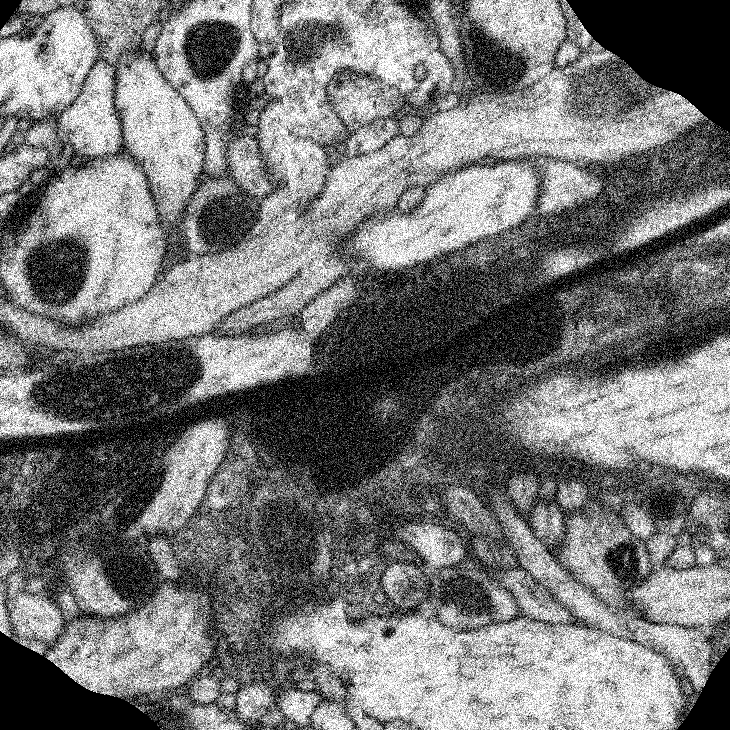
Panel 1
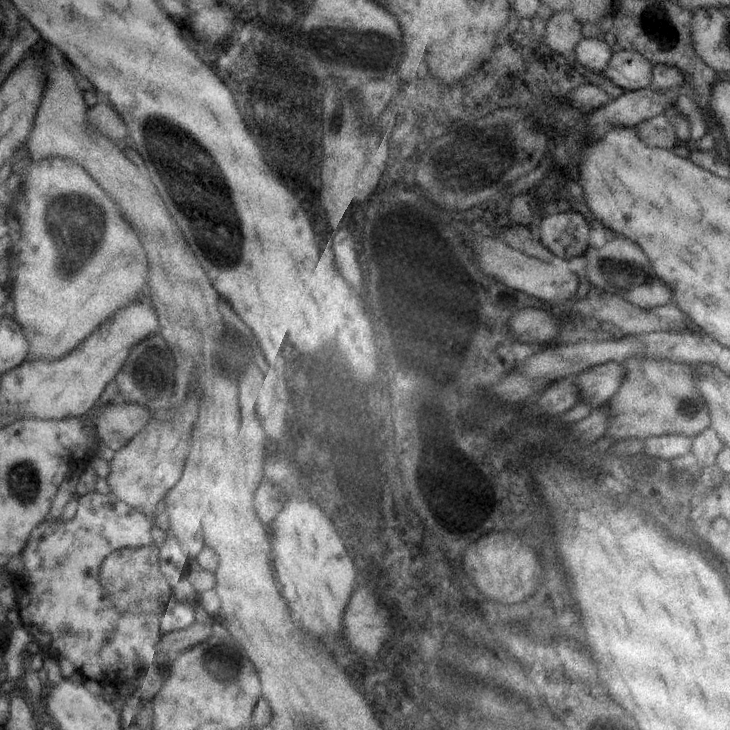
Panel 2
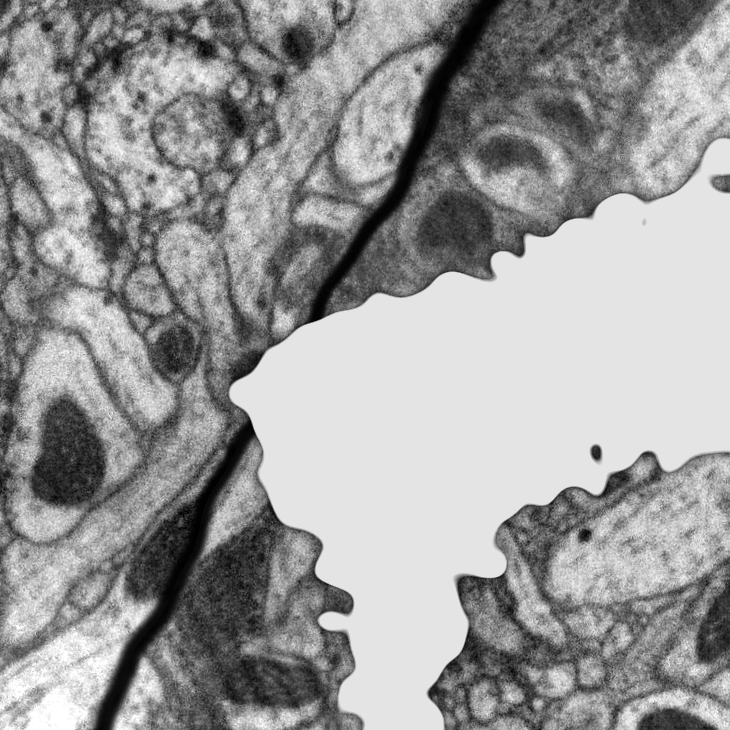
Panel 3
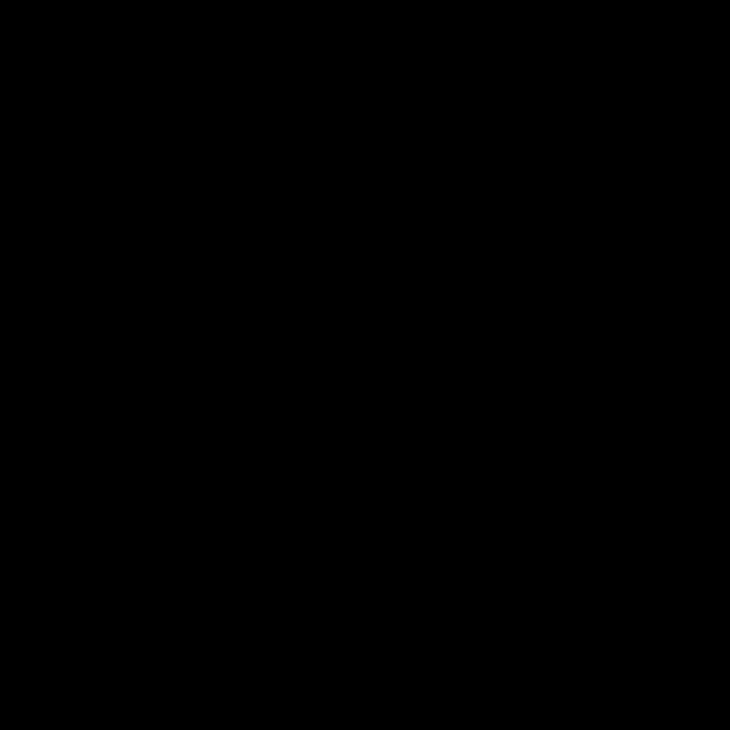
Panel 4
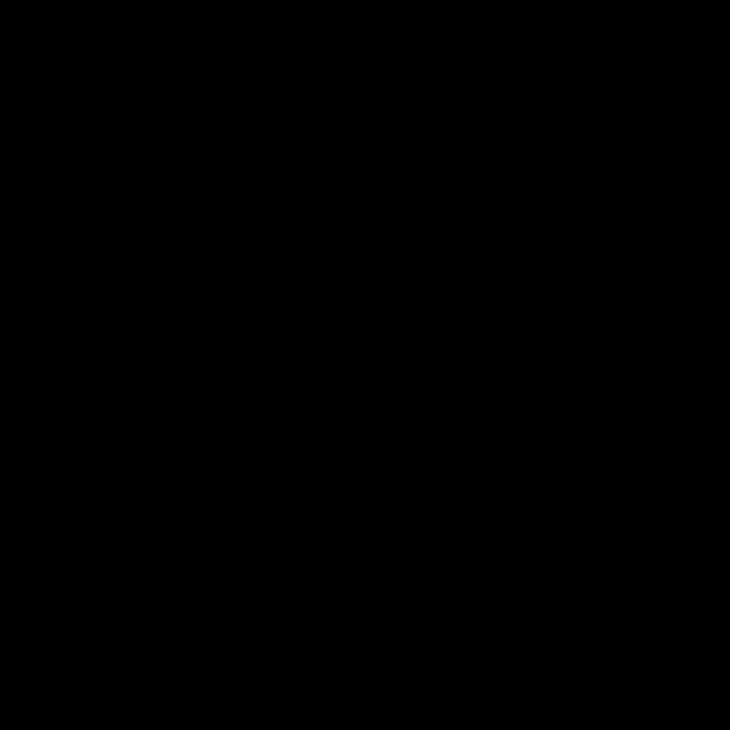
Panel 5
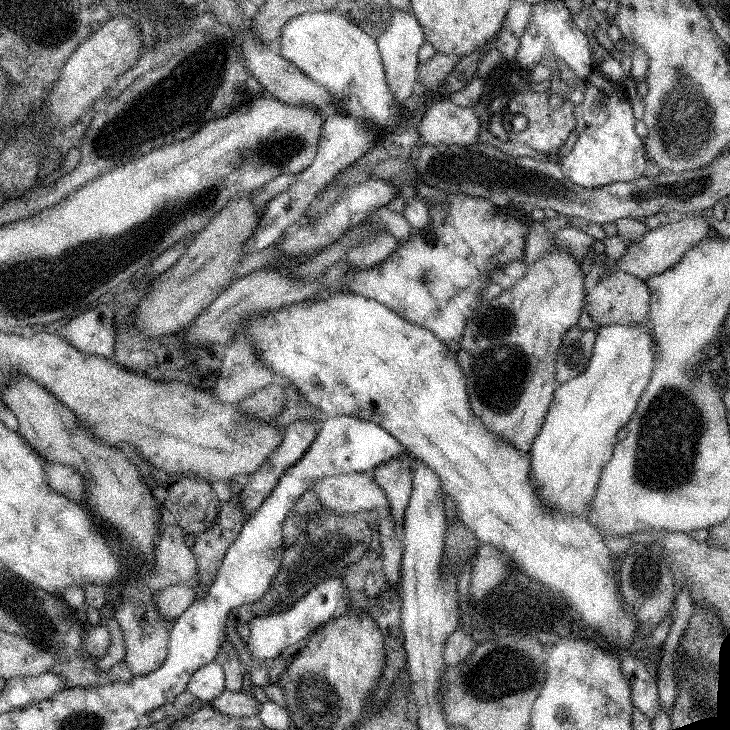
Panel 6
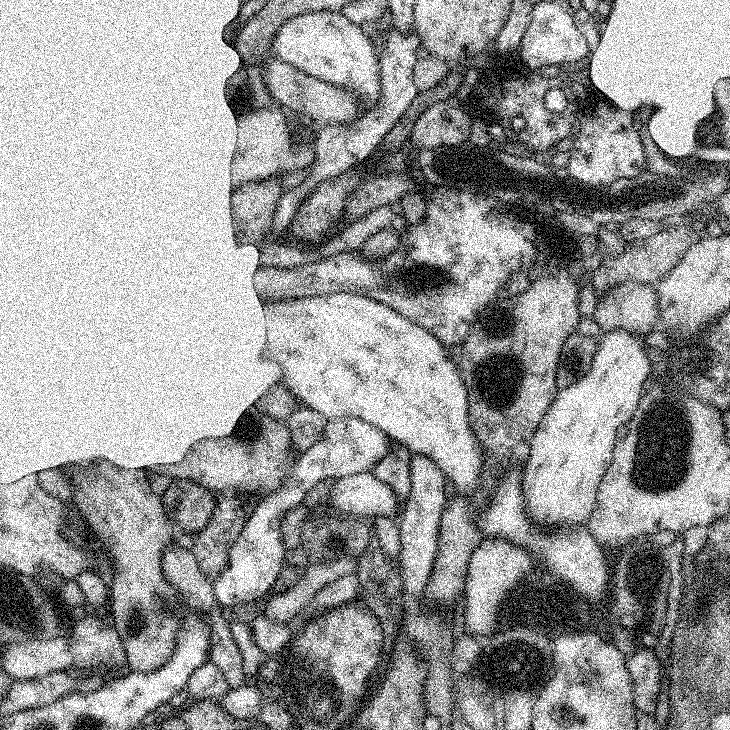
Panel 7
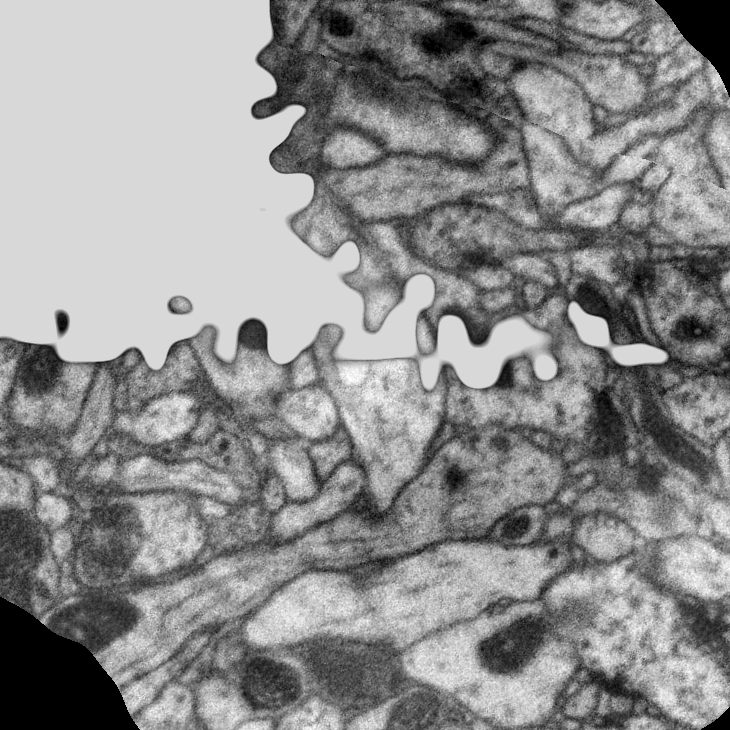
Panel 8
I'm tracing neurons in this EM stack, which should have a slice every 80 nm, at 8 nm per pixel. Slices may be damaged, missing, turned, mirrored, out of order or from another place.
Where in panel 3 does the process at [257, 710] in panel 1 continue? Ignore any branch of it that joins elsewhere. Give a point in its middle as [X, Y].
[484, 705]

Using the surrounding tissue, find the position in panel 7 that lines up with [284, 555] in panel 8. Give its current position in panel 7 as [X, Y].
[437, 561]

